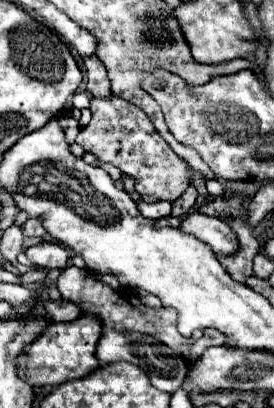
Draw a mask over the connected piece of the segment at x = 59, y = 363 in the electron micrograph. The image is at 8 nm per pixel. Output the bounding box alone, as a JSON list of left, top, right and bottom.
[25,316,101,386]

